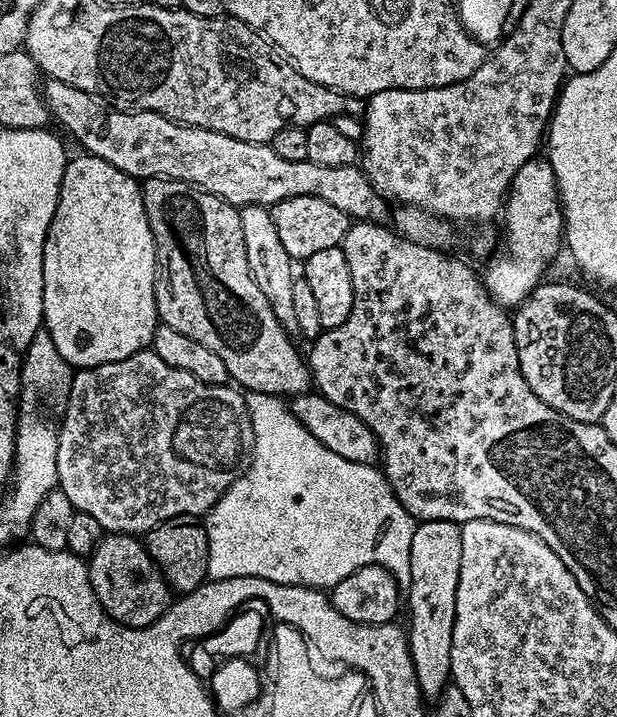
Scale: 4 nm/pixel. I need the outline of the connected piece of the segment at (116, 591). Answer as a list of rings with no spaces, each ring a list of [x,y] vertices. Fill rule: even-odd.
[[[107,533],[112,540],[112,600],[111,615],[124,620],[129,627],[148,627],[174,602],[173,589],[167,581],[160,579],[156,563],[147,547],[135,535],[129,533]],[[156,571],[156,574],[154,572]],[[128,617],[130,618],[128,618]]]

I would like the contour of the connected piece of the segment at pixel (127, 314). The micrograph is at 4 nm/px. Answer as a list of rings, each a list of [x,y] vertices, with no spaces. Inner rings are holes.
[[[80,154],[77,158],[69,159],[68,169],[60,183],[60,199],[58,208],[54,210],[54,218],[50,222],[49,231],[44,243],[44,257],[42,258],[42,278],[44,279],[44,322],[43,327],[51,331],[54,346],[70,362],[74,362],[77,369],[93,368],[106,360],[121,360],[134,352],[141,351],[142,346],[149,343],[150,337],[158,327],[156,314],[156,243],[146,218],[142,188],[138,180],[128,176],[120,169],[116,169],[110,162],[101,160],[99,156]]]

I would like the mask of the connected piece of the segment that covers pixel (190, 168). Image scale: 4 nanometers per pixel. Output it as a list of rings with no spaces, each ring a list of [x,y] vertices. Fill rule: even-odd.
[[[201,128],[198,132],[172,132],[176,136],[176,168],[169,172],[167,179],[182,180],[203,189],[215,196],[220,196],[224,201],[230,202],[236,207],[244,207],[250,204],[263,204],[271,206],[288,197],[314,196],[330,202],[331,205],[347,213],[352,218],[362,218],[366,212],[364,200],[368,195],[368,186],[363,171],[355,165],[346,167],[322,167],[309,159],[302,161],[284,160],[278,156],[275,150],[268,144],[248,143],[230,138],[218,131],[210,131]]]

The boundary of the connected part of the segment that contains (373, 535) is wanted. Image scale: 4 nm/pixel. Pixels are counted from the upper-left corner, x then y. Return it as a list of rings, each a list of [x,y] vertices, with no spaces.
[[[252,392],[247,397],[248,416],[252,420],[252,441],[250,444],[250,460],[252,465],[248,473],[237,475],[236,480],[222,494],[222,498],[206,514],[203,521],[204,529],[208,535],[208,570],[207,575],[214,580],[222,578],[242,578],[253,576],[254,578],[266,578],[270,582],[280,584],[298,584],[307,588],[331,590],[336,583],[347,576],[355,576],[359,568],[371,568],[379,566],[385,568],[397,585],[407,586],[410,582],[410,542],[414,542],[414,530],[417,521],[402,506],[402,502],[392,492],[388,485],[388,479],[384,477],[383,471],[372,464],[359,464],[353,460],[347,460],[342,454],[334,454],[306,426],[300,422],[298,417],[283,404],[281,397],[266,392]]]

